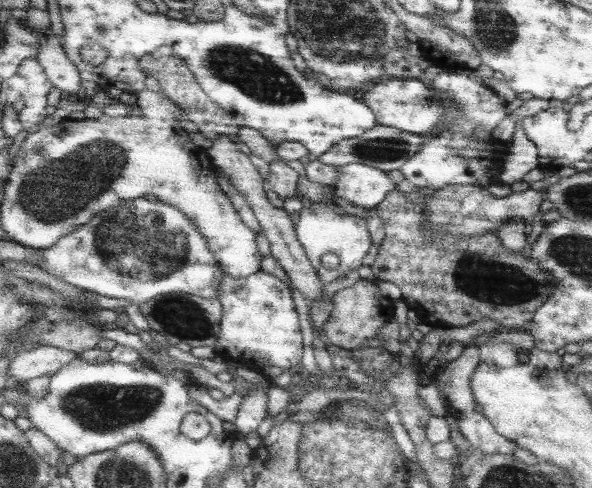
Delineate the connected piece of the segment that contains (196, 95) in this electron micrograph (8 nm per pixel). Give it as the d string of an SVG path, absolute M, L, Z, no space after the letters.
M159 47L155 53L145 55L145 57L141 59L141 67L143 67L143 71L145 71L147 75L153 75L153 77L159 81L161 89L163 89L179 107L185 109L185 115L187 115L185 119L187 119L187 121L193 121L193 123L201 129L201 135L205 135L205 137L211 139L213 143L215 143L219 137L223 137L223 135L227 135L227 137L237 137L239 131L243 129L241 123L235 119L233 113L229 113L229 111L225 111L223 107L219 107L217 101L213 101L213 99L205 93L203 85L197 81L195 73L193 73L193 69L187 65L187 61L185 61L183 57L179 57L179 55L175 53L173 47Z

